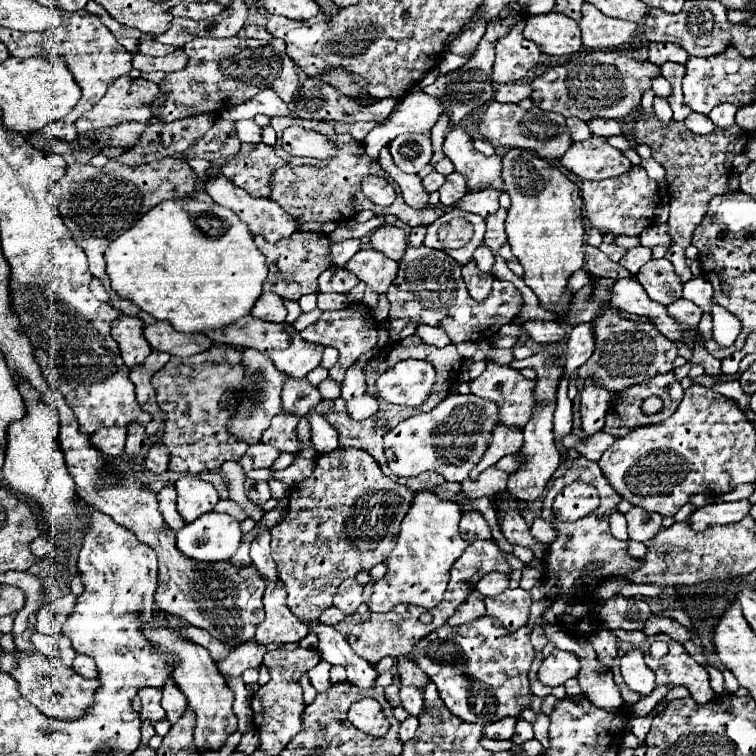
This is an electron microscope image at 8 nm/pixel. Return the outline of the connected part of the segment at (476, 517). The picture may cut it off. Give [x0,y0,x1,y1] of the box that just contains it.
[460,511,492,541]

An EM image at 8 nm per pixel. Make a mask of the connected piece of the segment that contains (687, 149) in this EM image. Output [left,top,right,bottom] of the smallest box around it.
[634,111,748,283]

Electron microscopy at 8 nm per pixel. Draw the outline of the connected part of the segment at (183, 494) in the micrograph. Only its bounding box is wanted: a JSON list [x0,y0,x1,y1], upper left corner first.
[176,477,220,523]

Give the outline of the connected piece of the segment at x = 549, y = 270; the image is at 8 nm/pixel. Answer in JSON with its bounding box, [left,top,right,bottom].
[502,149,584,317]

